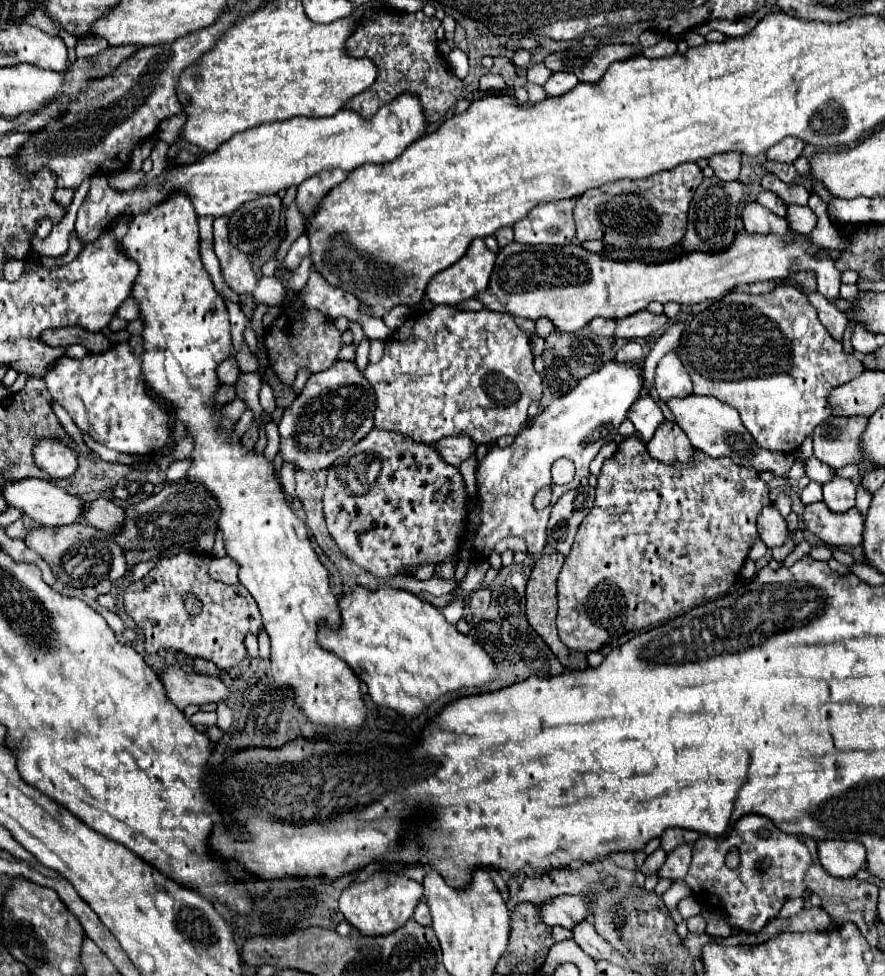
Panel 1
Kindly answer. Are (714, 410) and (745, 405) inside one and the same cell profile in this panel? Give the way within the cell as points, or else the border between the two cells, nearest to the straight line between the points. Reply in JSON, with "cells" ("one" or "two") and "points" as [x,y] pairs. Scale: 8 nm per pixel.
{"cells":"two","points":[[694,393],[703,396],[713,396],[713,398],[733,406],[739,413],[741,422],[747,427],[751,436],[758,442],[758,445],[774,452]]}

